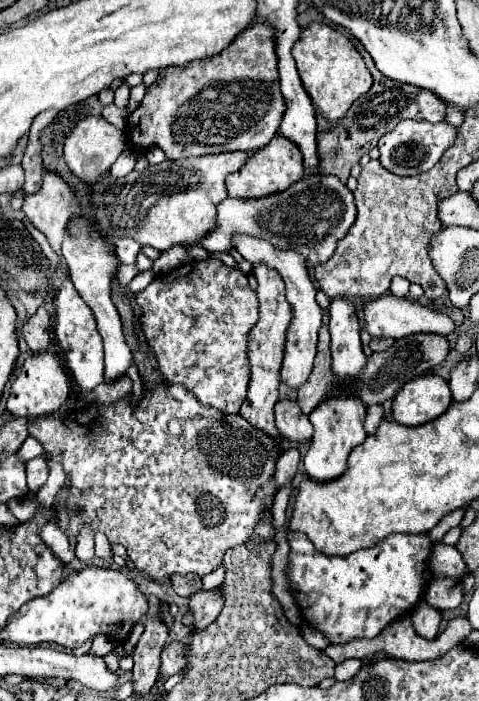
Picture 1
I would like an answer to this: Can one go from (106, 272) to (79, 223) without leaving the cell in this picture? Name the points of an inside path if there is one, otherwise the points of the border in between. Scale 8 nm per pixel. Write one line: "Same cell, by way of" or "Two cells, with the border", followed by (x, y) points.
Same cell, by way of (87, 249)

